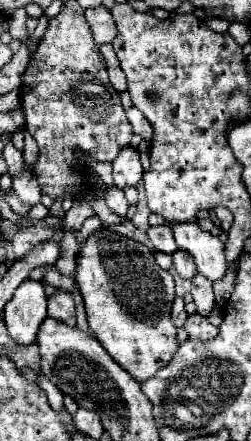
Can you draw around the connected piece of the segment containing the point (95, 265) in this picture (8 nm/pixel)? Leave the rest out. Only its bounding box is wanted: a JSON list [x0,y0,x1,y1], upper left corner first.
[75,228,179,382]

